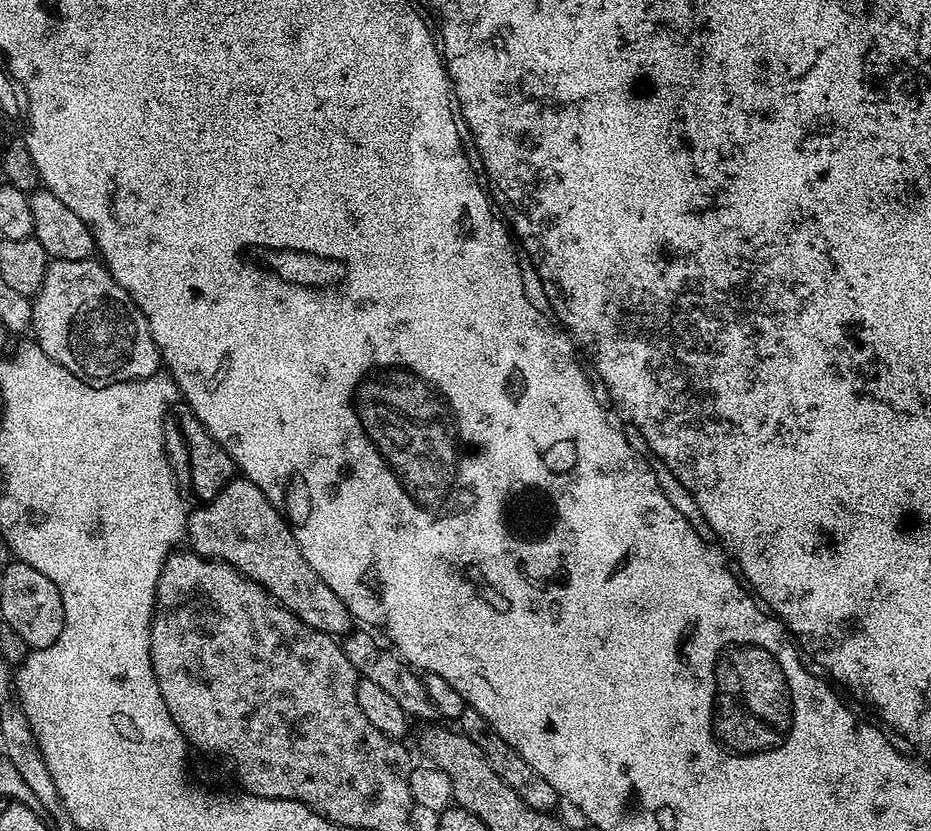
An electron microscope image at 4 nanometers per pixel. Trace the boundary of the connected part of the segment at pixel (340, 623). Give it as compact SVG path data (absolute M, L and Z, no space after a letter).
M233 478L213 500L196 507L200 508L193 507L188 514L186 544L191 551L197 552L208 560L220 560L224 564L234 566L243 576L258 582L258 586L265 588L280 605L290 610L302 622L306 622L306 626L314 630L322 630L328 636L337 638L353 631L354 618L348 613L342 598L338 598L338 594L334 594L334 590L330 590L330 586L326 586L326 582L322 582L322 578L314 574L310 562L302 558L302 550L294 538L292 527L270 502L270 498L266 498L266 494L262 494L262 490L254 486L254 482Z

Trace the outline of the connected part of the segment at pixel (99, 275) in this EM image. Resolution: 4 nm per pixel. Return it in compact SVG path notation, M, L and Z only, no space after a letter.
M89 258L87 260L52 260L46 270L46 278L42 278L42 286L36 291L32 300L32 326L30 329L35 343L39 344L40 349L49 356L54 362L58 362L66 370L70 370L70 374L74 374L82 382L92 384L95 388L102 386L110 386L118 382L130 382L131 380L145 380L150 378L155 372L161 371L162 361L160 359L160 351L154 342L154 338L150 334L150 326L146 322L146 318L142 314L142 310L130 298L130 294L126 294L126 290L122 290L122 286L118 286L118 282L108 273L108 269L104 267L99 259Z

